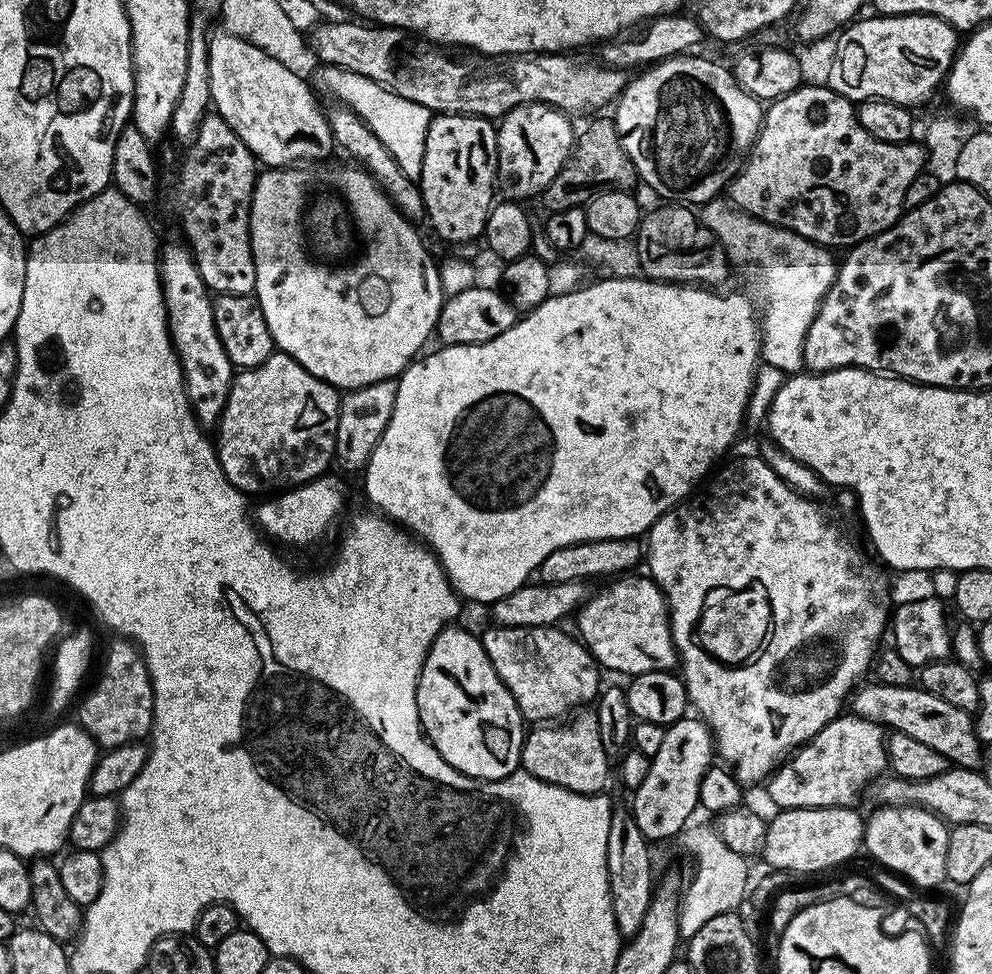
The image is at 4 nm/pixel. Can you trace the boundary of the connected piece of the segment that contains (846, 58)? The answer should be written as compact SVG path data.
M872 14L869 20L857 19L847 25L835 37L836 49L832 52L832 61L828 64L827 87L839 96L853 102L865 100L889 100L895 104L913 106L924 104L936 91L941 91L956 61L957 51L962 43L955 28L937 16L910 14L909 16L882 16Z

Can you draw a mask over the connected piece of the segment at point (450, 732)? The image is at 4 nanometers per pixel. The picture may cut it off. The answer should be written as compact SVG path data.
M449 626L442 629L438 636L434 638L432 648L426 654L426 662L420 671L420 681L416 684L416 705L418 706L418 714L420 715L420 726L424 735L428 737L428 743L436 747L440 757L442 757L451 768L475 780L501 780L520 768L520 751L524 745L524 737L526 735L526 721L524 715L518 710L518 706L514 702L510 690L498 678L498 674L494 670L494 666L490 662L490 658L484 649L483 639L481 639L477 633L475 636L474 633L467 632L464 628L456 627L457 626Z

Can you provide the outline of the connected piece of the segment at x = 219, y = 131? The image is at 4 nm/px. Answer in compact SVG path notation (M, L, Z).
M215 114L204 117L200 128L193 138L184 161L180 164L180 173L176 176L176 189L172 200L176 203L176 216L180 219L183 239L192 250L198 270L204 284L216 294L249 295L256 287L256 271L250 242L250 206L252 191L258 175L258 161L243 142L226 126L226 122Z

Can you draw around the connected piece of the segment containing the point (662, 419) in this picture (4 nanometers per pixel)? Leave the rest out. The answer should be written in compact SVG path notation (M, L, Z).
M609 275L607 279L596 280L593 284L585 283L583 286L571 290L564 290L559 294L549 295L548 299L543 300L538 307L531 309L527 314L521 315L517 319L516 324L510 326L510 330L498 334L498 338L494 338L490 342L482 342L481 344L449 344L437 347L437 352L432 352L429 356L424 354L413 360L398 377L394 414L390 418L390 426L386 426L378 446L374 446L374 454L370 454L370 462L364 467L362 473L364 492L368 495L368 500L372 503L369 505L373 509L379 510L389 520L395 520L401 528L411 532L417 540L431 548L433 554L438 557L440 564L444 567L444 573L448 575L448 581L452 584L456 595L465 601L473 600L476 604L491 606L494 601L506 598L506 594L514 594L514 590L518 590L523 584L529 583L531 576L528 575L531 572L533 575L539 569L540 563L546 558L546 554L550 554L562 546L581 544L587 540L605 540L606 538L626 538L631 540L643 537L659 516L666 514L670 509L676 507L677 504L689 499L697 491L701 481L717 467L718 461L716 459L735 442L736 435L740 432L740 423L744 420L744 411L747 410L748 399L752 396L752 383L756 380L756 364L759 365L761 363L760 322L757 305L751 299L748 301L740 292L720 293L720 290L713 290L708 286L667 284L665 280L614 275Z

